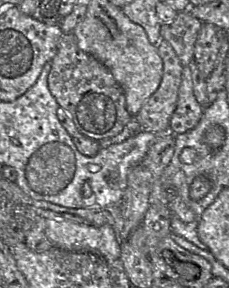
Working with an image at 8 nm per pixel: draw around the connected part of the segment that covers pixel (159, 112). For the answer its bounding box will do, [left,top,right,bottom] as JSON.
[136,41,184,133]

